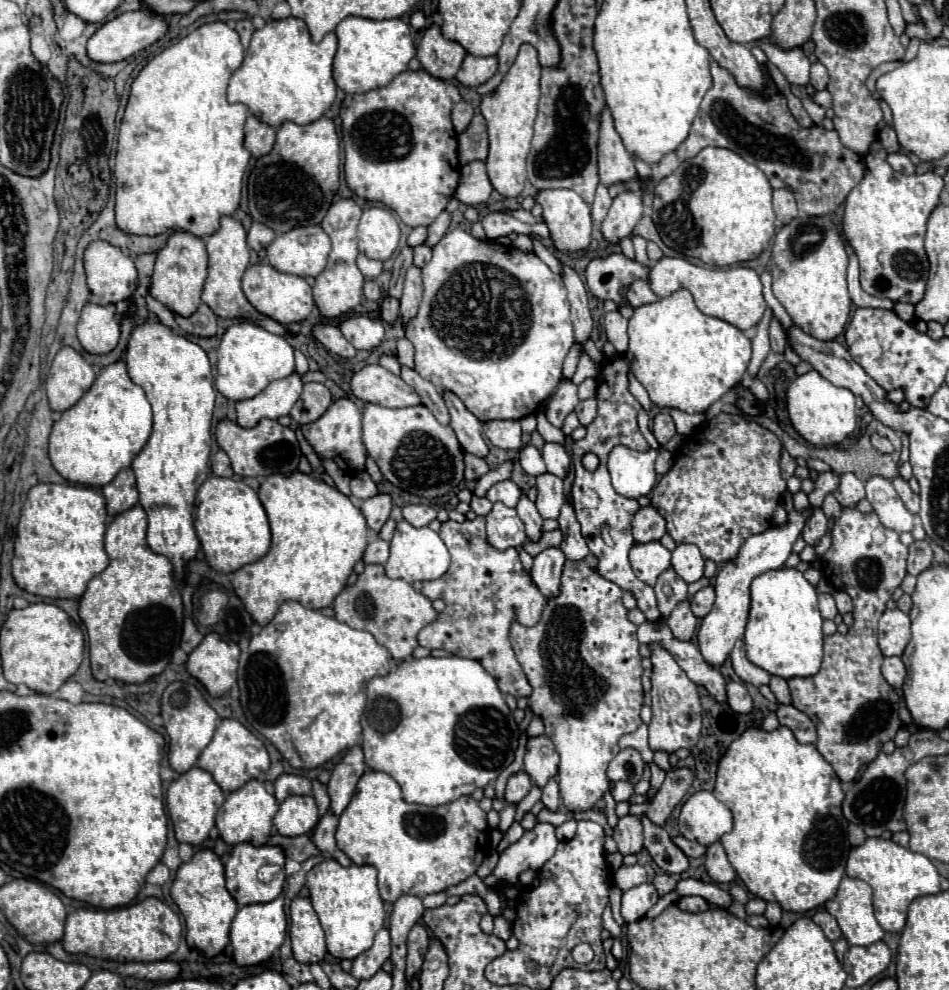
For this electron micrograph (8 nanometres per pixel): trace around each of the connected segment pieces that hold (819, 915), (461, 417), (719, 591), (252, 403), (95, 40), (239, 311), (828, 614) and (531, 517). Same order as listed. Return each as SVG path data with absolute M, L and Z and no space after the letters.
M818 910L814 916L812 916L812 920L822 928L822 932L826 934L826 938L830 940L830 942L836 942L842 934L840 934L840 928L838 928L838 922L826 912L826 910Z
M444 392L444 400L446 400L448 412L450 412L450 426L454 426L456 438L458 438L460 446L464 448L464 452L470 452L478 458L486 458L488 444L482 438L484 422L474 418L474 414L470 414L466 410L466 406L462 404L462 400L456 394Z
M814 508L788 510L788 522L784 526L772 526L760 534L748 536L744 540L744 544L740 546L738 556L720 566L720 570L716 574L716 584L714 584L716 602L714 602L710 614L706 618L702 618L700 630L698 630L698 648L700 648L702 656L706 658L706 662L710 662L710 666L720 666L728 658L730 650L734 648L734 642L744 636L744 628L746 628L748 612L750 612L752 580L768 570L780 570L784 566L784 562L792 554L792 544L802 534L802 528L804 528L806 520L812 516L812 512L814 512Z
M292 374L290 378L274 380L274 382L270 382L270 386L266 386L266 390L262 390L262 394L258 394L250 400L236 402L236 422L242 428L252 428L262 418L278 420L280 416L290 414L300 392L302 392L300 374Z
M142 8L136 12L124 12L110 22L102 24L96 34L88 40L88 56L96 62L120 62L130 58L132 54L152 46L168 32L168 20L162 14L152 12L150 8Z
M222 218L220 222L220 230L216 234L212 234L208 238L208 278L202 290L202 302L210 306L210 310L220 316L220 318L242 318L242 320L252 320L258 326L262 326L264 330L272 332L272 334L284 334L286 328L282 324L278 324L276 320L256 312L256 308L244 298L242 288L240 288L240 280L242 274L248 266L250 260L250 252L246 246L246 230L242 228L242 224L234 218Z
M818 594L818 598L820 598L820 614L822 614L822 618L834 620L834 616L838 614L834 598L830 594Z
M526 494L520 498L520 502L518 502L518 506L516 506L516 512L518 512L520 520L522 520L524 526L526 526L526 536L528 536L528 540L530 540L530 542L538 542L538 540L542 538L542 522L544 522L544 520L542 520L542 516L538 514L534 502L530 502L530 500L526 498Z

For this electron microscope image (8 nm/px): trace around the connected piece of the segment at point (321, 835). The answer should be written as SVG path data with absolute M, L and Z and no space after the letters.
M326 812L326 816L318 822L318 826L314 828L314 836L312 836L312 842L316 844L316 848L324 854L328 854L330 858L334 858L338 864L342 866L350 866L350 858L338 850L336 846L336 840L334 840L334 834L336 834L336 826L338 826L338 818L332 814L332 812Z

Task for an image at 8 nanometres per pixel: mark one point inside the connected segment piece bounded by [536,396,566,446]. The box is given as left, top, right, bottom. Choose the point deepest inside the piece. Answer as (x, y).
(547, 431)

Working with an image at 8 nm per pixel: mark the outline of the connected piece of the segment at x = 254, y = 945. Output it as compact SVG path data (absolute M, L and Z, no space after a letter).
M278 896L276 900L268 904L250 904L242 906L238 914L234 916L232 928L230 928L230 942L234 948L234 962L242 968L254 966L260 962L266 962L274 950L278 950L286 936L286 914L284 914L284 896Z

